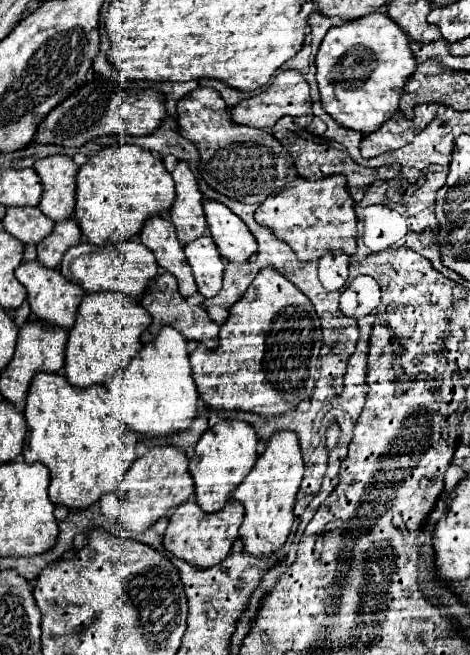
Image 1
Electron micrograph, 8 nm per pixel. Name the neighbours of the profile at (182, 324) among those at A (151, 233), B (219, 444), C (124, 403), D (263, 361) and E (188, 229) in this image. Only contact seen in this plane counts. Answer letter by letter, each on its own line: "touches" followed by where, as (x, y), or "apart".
A: touches (177, 282)
B: apart
C: touches (172, 327)
D: touches (217, 341)
E: apart

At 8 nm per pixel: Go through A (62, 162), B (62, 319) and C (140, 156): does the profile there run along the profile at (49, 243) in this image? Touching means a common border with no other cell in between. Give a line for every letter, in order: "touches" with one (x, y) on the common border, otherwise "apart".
A: touches (64, 220)
B: touches (44, 265)
C: touches (79, 227)

